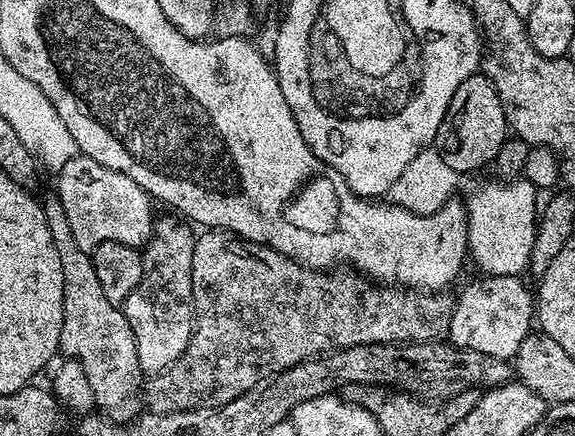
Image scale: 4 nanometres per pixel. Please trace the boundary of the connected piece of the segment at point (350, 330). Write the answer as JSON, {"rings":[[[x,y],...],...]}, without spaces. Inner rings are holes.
{"rings":[[[206,230],[201,233],[195,239],[194,249],[192,250],[192,298],[194,299],[194,329],[192,330],[192,338],[188,342],[188,346],[184,350],[184,354],[180,354],[180,358],[176,358],[176,362],[171,368],[166,369],[165,372],[159,372],[157,374],[151,375],[149,379],[145,381],[144,384],[144,404],[146,404],[151,413],[157,414],[159,412],[191,412],[197,408],[219,408],[222,404],[227,404],[232,402],[238,396],[244,395],[248,390],[252,390],[257,384],[263,384],[265,380],[270,379],[271,376],[280,374],[284,370],[288,370],[292,366],[296,366],[300,362],[305,360],[312,360],[315,356],[324,356],[327,352],[332,352],[340,348],[351,348],[352,346],[360,346],[361,344],[413,344],[415,342],[421,342],[424,340],[437,341],[438,336],[441,334],[449,333],[450,323],[452,322],[452,314],[454,313],[454,305],[456,303],[455,297],[453,295],[447,294],[445,291],[440,292],[424,292],[421,290],[403,290],[398,286],[383,286],[377,282],[371,282],[365,275],[355,274],[350,270],[319,270],[317,268],[308,268],[305,264],[299,264],[297,260],[293,260],[292,257],[284,255],[275,249],[270,248],[268,244],[257,244],[256,241],[246,240],[242,236],[238,236],[234,232],[221,231],[221,230]]]}

